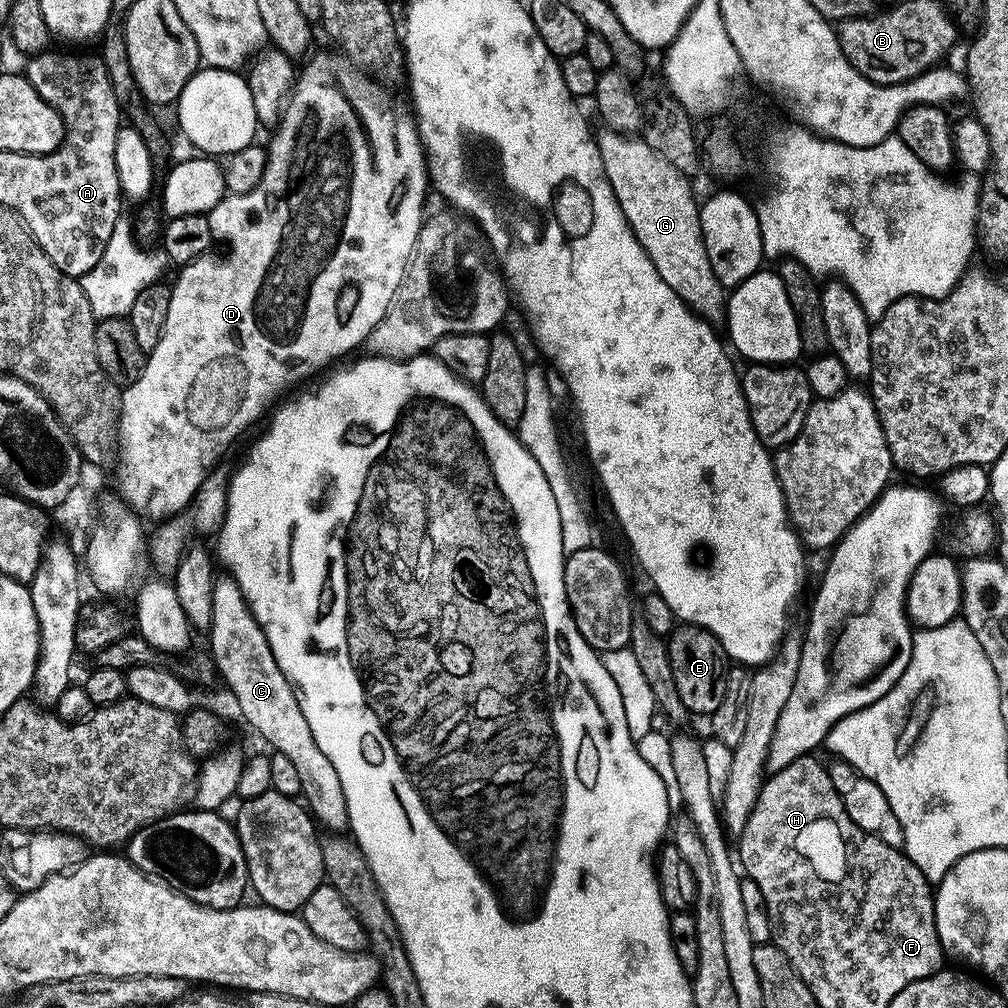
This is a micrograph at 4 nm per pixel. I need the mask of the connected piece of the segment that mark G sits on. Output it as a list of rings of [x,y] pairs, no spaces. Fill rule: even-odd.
[[[604,130],[595,137],[600,148],[600,157],[604,163],[604,177],[610,182],[612,193],[616,196],[622,214],[628,219],[629,226],[636,236],[636,241],[646,250],[650,262],[658,270],[660,280],[666,282],[678,293],[697,316],[709,321],[723,321],[726,316],[726,289],[718,282],[706,254],[704,235],[700,225],[700,204],[692,197],[689,177],[684,176],[660,154],[656,153],[641,138],[633,138],[623,132]]]

